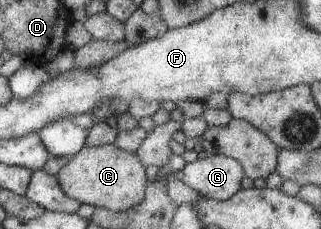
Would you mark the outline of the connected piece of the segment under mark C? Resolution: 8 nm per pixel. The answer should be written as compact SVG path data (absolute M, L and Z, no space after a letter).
M113 143L98 147L84 145L69 157L57 171L56 177L62 191L73 200L121 212L142 201L147 184L144 169L135 152L130 153L117 148Z

